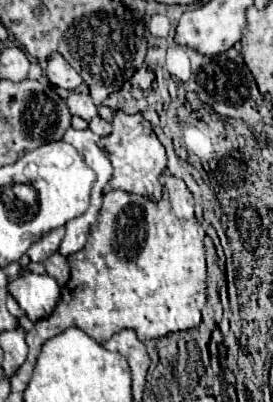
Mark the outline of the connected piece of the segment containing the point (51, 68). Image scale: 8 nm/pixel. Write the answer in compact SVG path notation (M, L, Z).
M57 52L49 58L45 74L47 74L47 78L49 78L51 84L55 84L59 88L65 88L65 90L75 90L77 86L83 84L83 80L77 74L77 70L61 54L57 54Z

